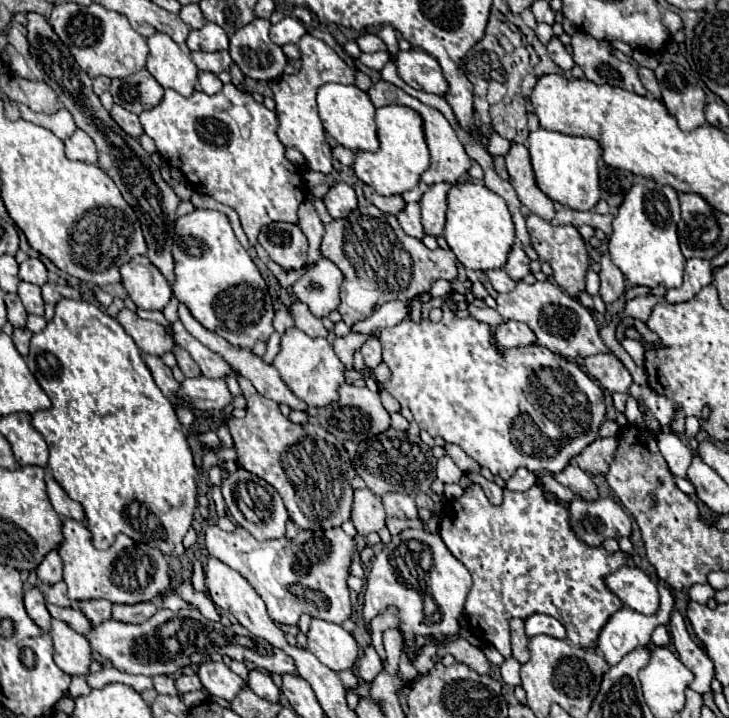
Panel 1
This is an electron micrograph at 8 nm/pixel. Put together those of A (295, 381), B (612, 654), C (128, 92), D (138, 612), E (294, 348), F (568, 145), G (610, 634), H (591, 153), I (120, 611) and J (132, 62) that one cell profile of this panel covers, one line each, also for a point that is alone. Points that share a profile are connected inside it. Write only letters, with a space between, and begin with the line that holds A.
A E
B G
C
D I
F H
J

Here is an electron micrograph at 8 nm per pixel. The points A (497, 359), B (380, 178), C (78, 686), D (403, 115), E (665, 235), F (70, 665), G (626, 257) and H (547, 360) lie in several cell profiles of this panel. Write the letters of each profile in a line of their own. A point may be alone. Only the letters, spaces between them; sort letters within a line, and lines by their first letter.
A H
B D
C
E G
F

